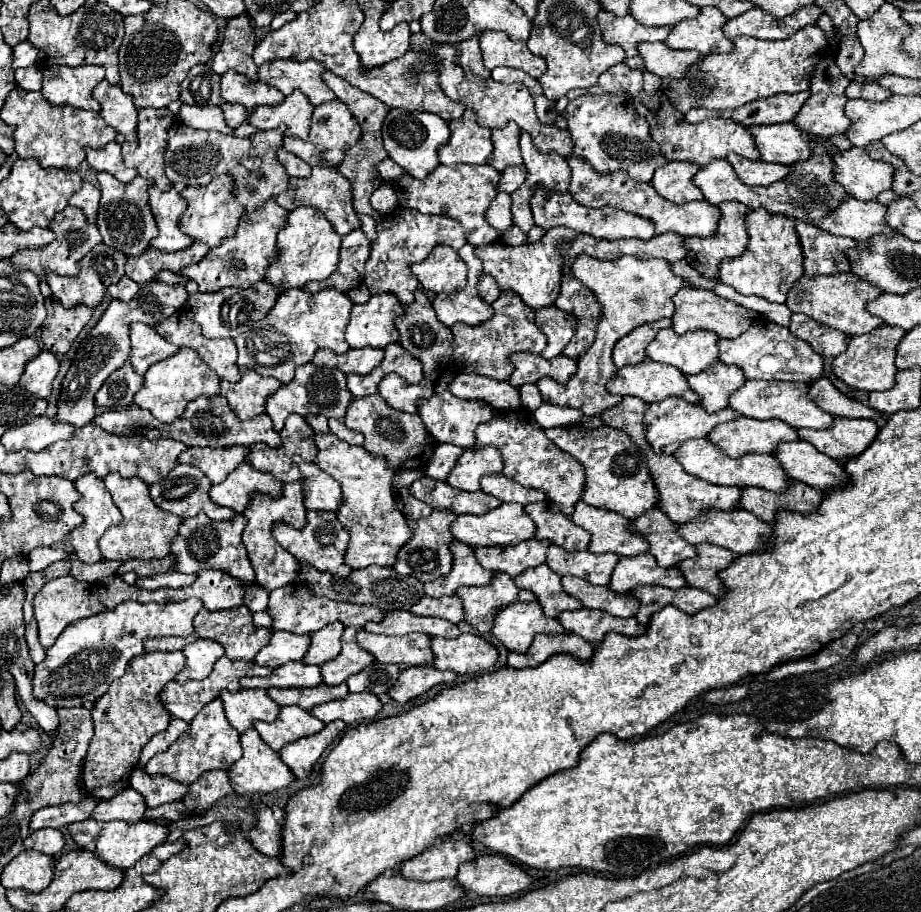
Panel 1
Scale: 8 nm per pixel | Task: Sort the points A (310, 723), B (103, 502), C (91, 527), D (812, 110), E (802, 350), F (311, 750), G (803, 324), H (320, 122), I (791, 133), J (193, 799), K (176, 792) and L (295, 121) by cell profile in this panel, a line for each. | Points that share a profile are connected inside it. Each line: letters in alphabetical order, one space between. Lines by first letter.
A
B C
D
E
F
G
H
I
J
K
L

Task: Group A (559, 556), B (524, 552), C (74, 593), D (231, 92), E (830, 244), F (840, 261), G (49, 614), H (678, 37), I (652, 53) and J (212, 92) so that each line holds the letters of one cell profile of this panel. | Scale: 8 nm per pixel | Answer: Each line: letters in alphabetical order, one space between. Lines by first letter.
A
B
C G
D
E F
H
I
J

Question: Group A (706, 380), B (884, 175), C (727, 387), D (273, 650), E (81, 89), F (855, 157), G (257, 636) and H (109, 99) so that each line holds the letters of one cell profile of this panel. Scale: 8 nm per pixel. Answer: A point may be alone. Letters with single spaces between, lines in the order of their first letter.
A C
B F
D
E
G
H

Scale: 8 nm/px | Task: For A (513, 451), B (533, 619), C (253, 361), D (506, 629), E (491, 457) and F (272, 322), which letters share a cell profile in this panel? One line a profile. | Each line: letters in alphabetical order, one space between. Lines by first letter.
A
B D
C F
E

